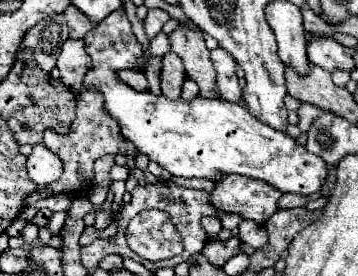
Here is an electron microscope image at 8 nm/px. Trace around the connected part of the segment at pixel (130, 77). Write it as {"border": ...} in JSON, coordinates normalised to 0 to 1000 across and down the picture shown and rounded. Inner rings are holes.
{"border":[[[374,254],[374,261],[335,261],[335,283],[346,297],[358,297],[380,326],[408,326],[413,319],[413,297],[408,297],[402,261],[385,261],[385,254]]]}

